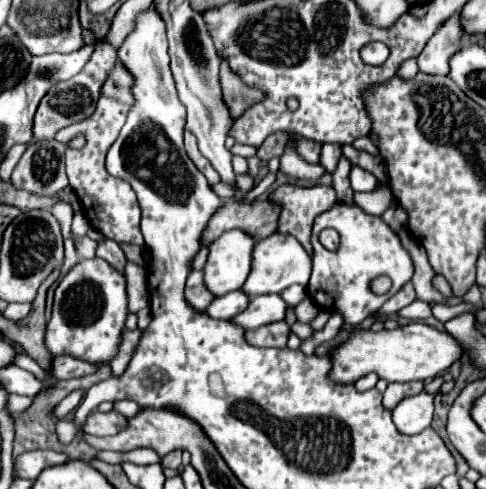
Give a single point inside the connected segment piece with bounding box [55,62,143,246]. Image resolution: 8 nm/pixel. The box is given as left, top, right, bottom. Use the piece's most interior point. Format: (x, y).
(110, 205)

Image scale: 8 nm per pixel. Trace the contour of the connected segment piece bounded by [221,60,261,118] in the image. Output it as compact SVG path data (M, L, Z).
M225 60L221 64L221 86L223 86L225 104L229 106L233 118L243 114L257 100L261 100L261 92L243 84L237 74L231 74L231 68Z

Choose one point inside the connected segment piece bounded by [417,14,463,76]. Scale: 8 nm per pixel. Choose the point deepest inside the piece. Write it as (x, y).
(434, 59)

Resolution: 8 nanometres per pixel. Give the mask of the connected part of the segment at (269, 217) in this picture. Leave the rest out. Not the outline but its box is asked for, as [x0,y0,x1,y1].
[203,200,279,246]

